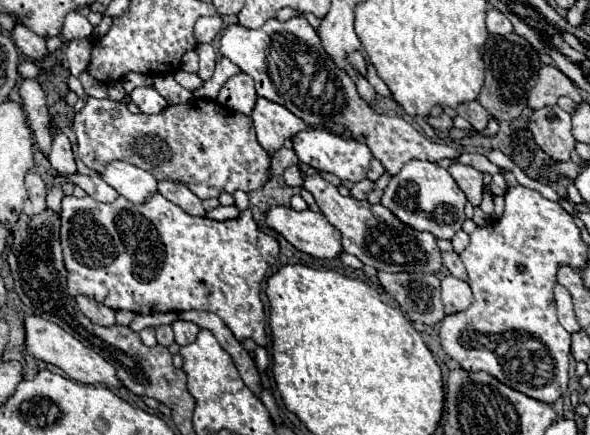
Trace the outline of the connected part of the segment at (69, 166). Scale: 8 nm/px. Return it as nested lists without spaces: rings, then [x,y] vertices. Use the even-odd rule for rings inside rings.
[[[55,130],[55,134],[53,134],[53,148],[49,154],[49,162],[61,174],[73,174],[77,170],[75,160],[73,160],[71,142],[61,130]]]

